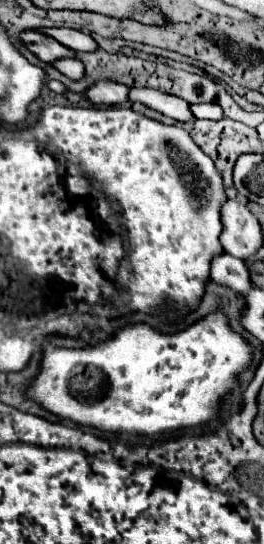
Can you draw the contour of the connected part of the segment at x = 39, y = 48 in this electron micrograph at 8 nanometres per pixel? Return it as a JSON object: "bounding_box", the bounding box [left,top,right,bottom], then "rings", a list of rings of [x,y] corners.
{"bounding_box":[19,32,75,62],"rings":[[[25,32],[19,38],[27,46],[27,50],[31,50],[43,62],[55,62],[59,58],[73,58],[75,56],[69,48],[57,44],[57,40],[45,36],[45,34],[39,34],[39,32]]]}

